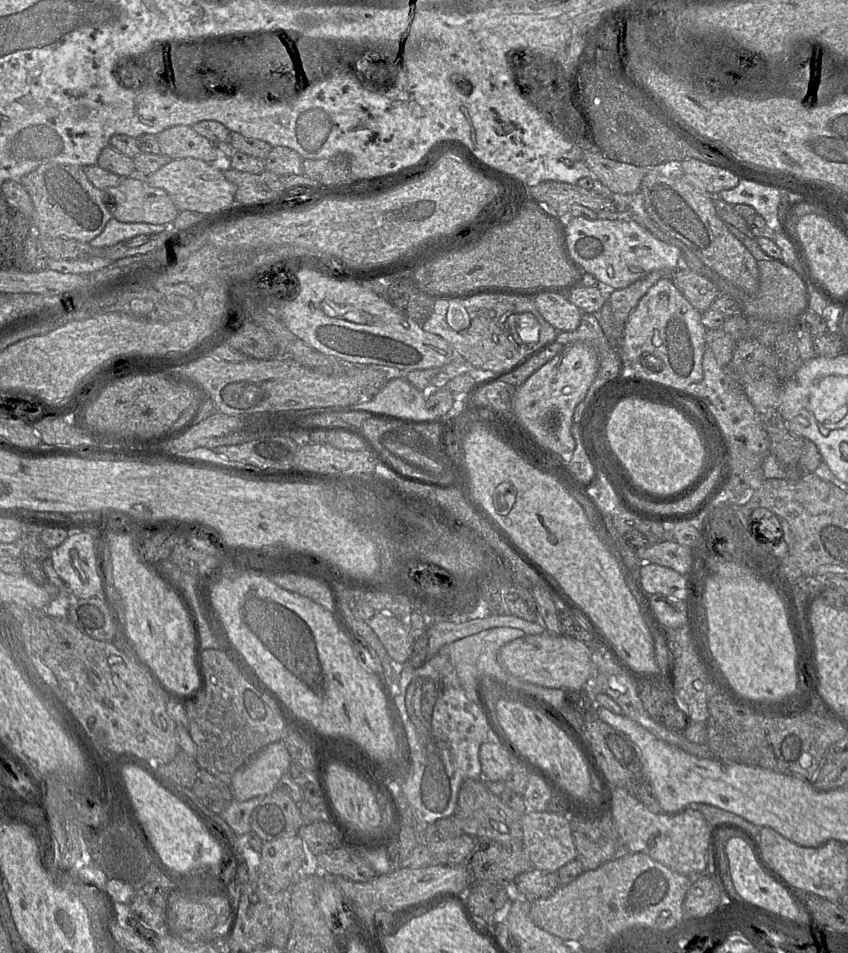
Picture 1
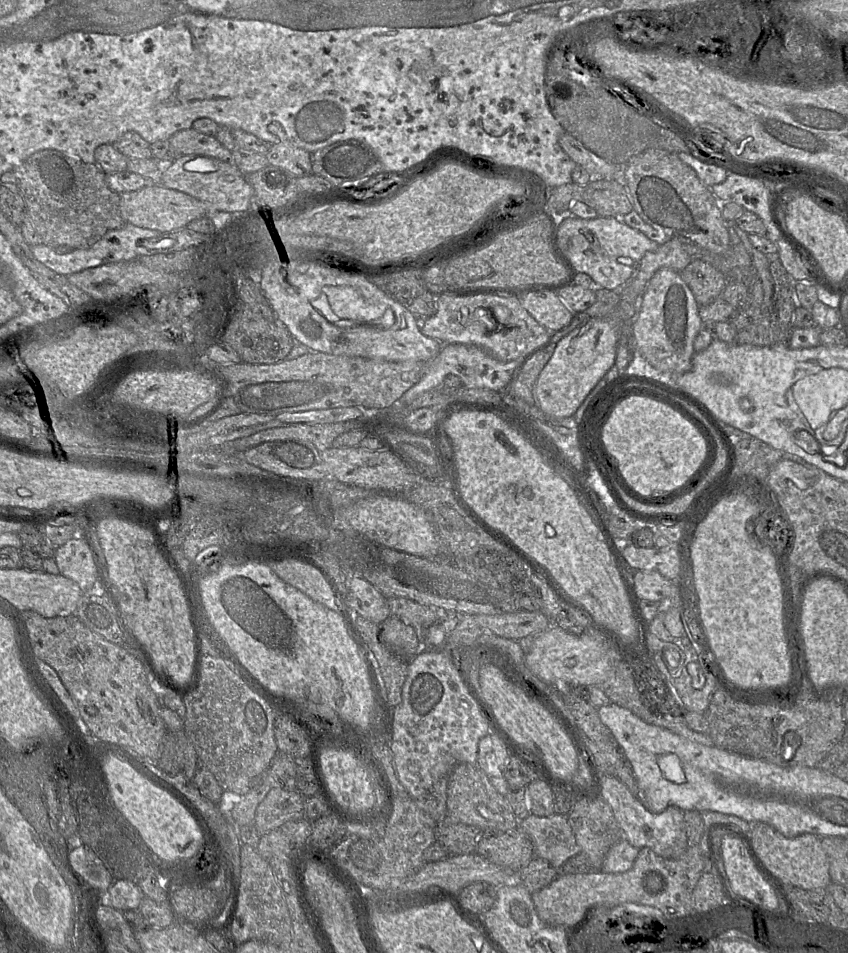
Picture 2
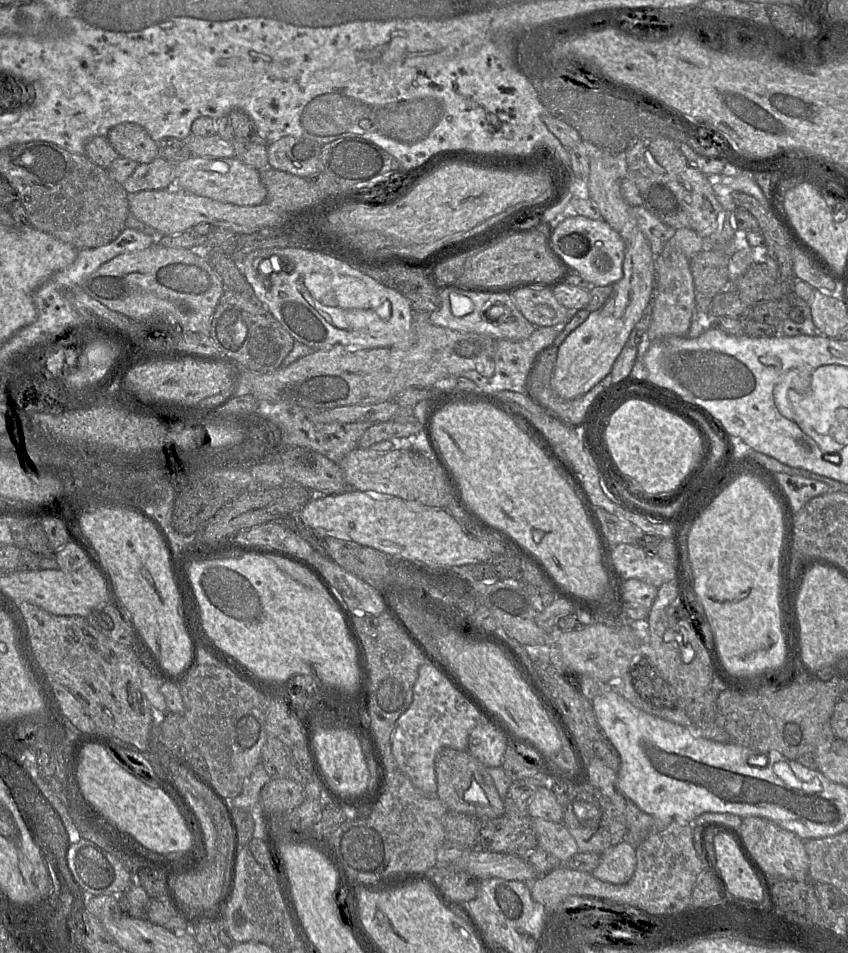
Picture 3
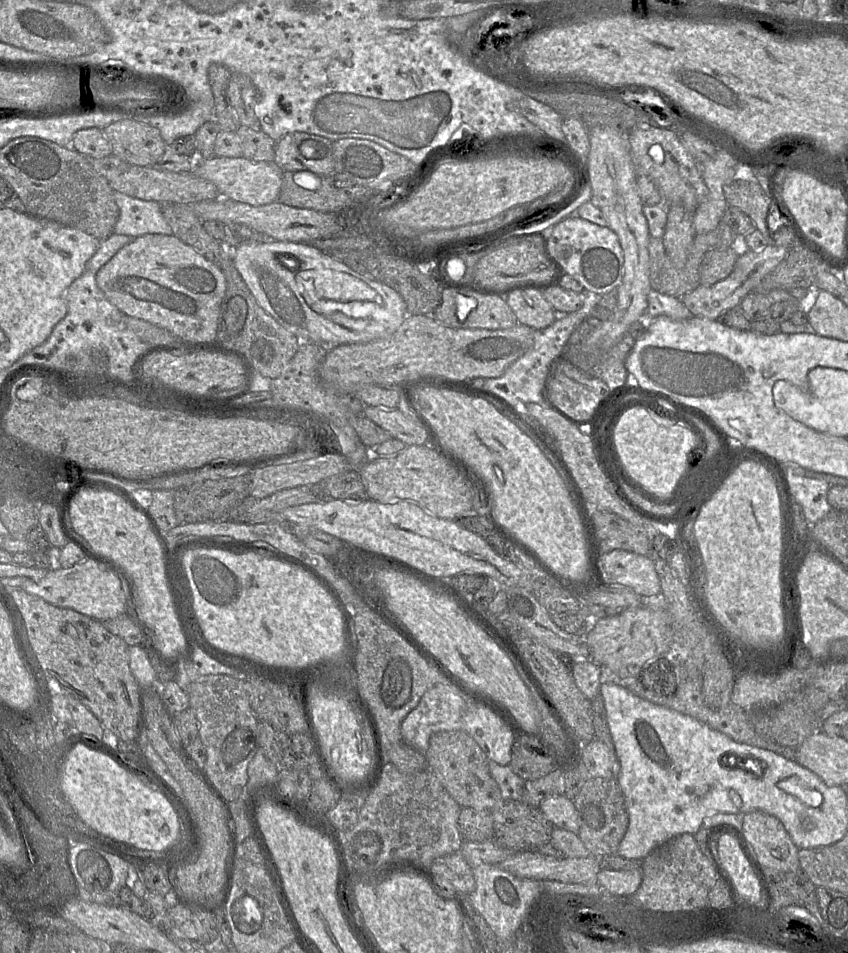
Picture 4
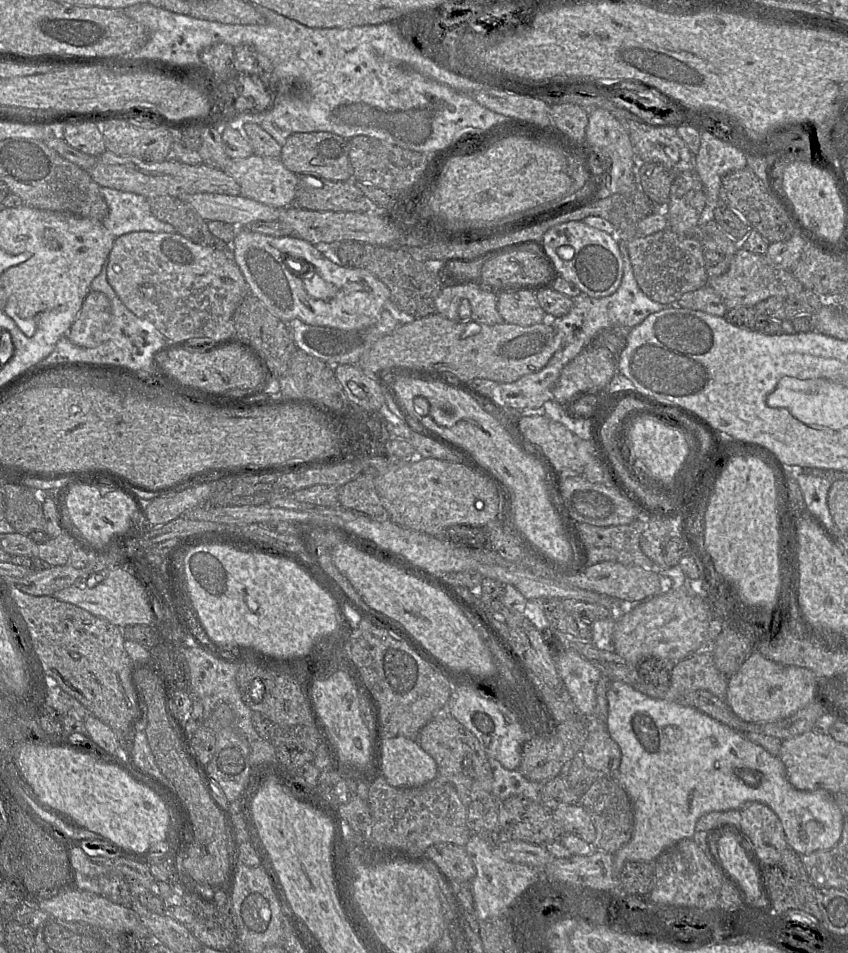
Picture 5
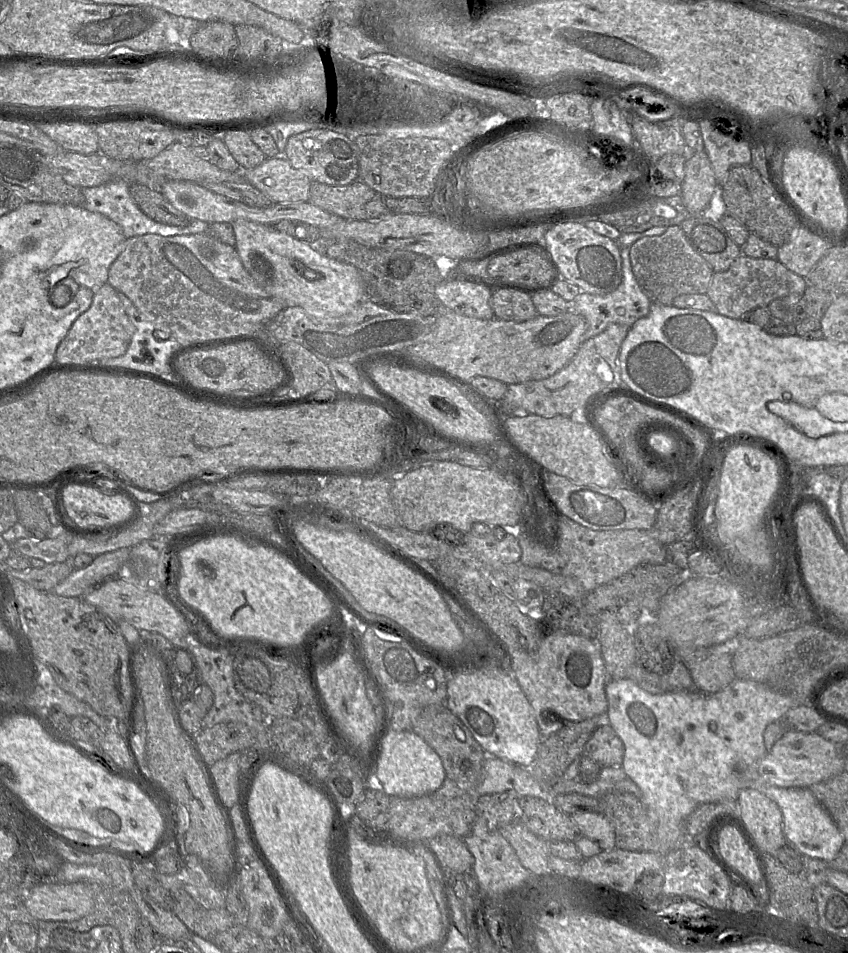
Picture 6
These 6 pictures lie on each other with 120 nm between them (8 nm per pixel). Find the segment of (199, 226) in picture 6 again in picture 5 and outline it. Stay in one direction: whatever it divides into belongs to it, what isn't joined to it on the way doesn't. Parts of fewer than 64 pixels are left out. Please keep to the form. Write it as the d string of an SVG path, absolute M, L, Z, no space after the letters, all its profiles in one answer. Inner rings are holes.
M100 187L100 193L108 206L108 215L102 221L102 223L115 238L131 232L176 232L176 229L173 225L158 220L152 214L146 197L131 192L118 191L107 187Z

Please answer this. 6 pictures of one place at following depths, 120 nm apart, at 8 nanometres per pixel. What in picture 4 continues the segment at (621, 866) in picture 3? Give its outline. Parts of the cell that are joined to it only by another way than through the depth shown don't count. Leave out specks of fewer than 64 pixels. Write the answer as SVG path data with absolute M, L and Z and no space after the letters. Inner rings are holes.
M641 868L629 870L600 870L597 883L606 894L634 895L642 882Z

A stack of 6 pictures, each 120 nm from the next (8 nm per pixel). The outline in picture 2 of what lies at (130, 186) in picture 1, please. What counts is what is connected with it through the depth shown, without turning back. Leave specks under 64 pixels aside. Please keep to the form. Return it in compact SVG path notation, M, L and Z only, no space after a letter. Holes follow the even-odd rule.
M149 184L139 190L120 194L120 209L126 223L160 232L186 227L191 221L210 214L210 206L205 202L159 184Z

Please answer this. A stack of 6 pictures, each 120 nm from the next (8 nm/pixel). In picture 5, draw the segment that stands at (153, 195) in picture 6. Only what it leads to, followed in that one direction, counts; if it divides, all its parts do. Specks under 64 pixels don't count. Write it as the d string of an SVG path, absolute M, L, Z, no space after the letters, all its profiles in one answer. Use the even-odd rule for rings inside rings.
M169 195L146 197L152 214L174 226L176 232L194 243L212 247L207 222L187 202Z

